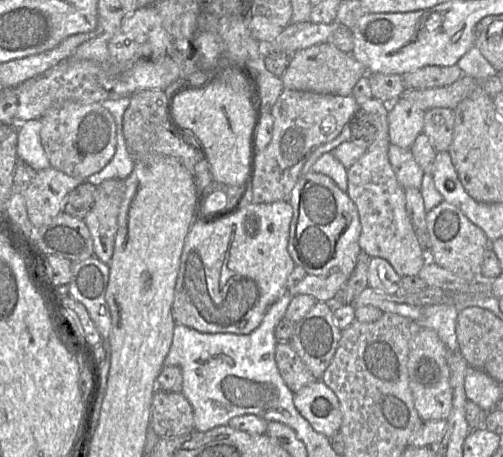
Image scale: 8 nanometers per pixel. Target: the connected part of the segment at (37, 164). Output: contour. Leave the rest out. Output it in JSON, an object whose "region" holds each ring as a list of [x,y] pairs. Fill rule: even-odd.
{"region":[[[32,119],[17,129],[17,158],[36,172],[50,167],[50,162],[41,143],[41,128],[41,119]]]}

